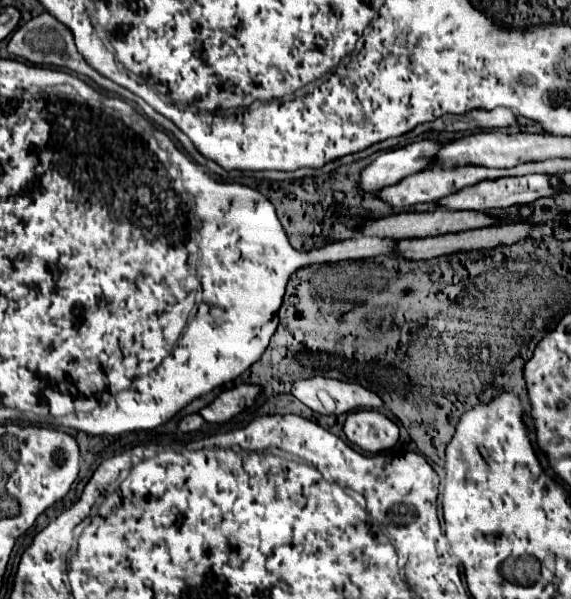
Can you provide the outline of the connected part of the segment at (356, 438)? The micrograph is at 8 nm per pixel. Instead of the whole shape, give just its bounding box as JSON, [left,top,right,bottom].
[343,409,399,453]

